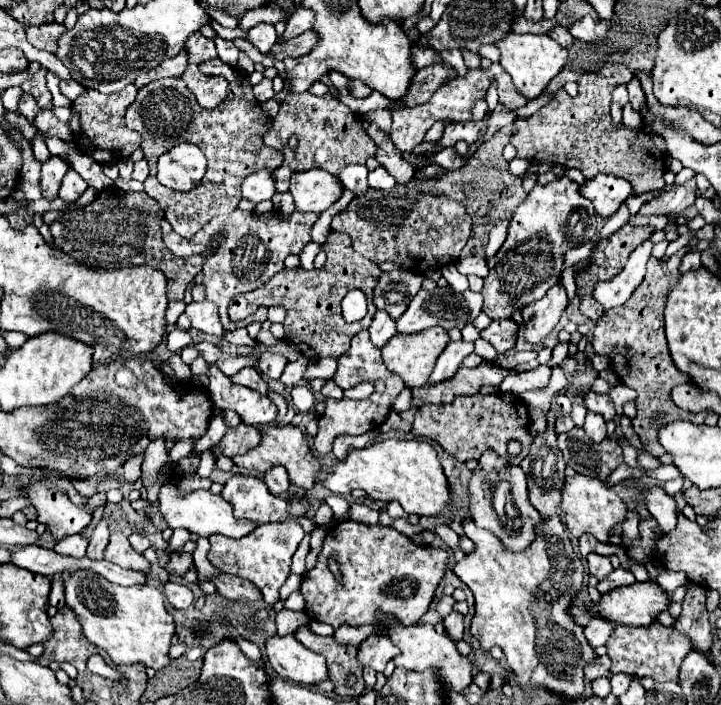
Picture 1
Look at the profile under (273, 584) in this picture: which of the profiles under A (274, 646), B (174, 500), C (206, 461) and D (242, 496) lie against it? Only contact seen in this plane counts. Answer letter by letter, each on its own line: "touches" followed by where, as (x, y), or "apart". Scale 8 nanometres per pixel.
A: apart
B: touches (232, 536)
C: apart
D: touches (273, 521)

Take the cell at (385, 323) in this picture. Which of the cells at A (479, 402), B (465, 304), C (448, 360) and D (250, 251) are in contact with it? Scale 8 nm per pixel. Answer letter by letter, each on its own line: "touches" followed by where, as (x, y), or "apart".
A: apart
B: touches (395, 326)
C: apart
D: apart

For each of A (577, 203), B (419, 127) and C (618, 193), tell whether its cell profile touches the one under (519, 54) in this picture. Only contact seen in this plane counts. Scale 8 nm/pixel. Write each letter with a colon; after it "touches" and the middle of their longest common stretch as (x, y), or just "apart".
A: apart
B: touches (512, 82)
C: apart

